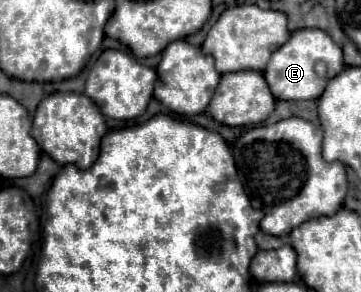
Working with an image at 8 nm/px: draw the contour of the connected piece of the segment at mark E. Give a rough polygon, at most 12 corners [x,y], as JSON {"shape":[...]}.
{"shape":[[299,29],[271,55],[265,79],[283,101],[319,99],[345,67],[321,29]]}

